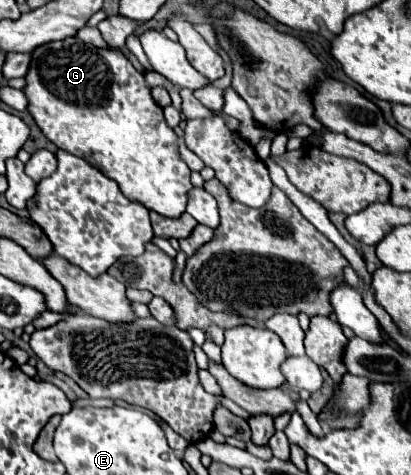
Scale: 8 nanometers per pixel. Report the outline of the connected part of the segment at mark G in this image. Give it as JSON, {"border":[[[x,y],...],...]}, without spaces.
{"border":[[[69,36],[67,40],[57,40],[43,44],[43,48],[35,48],[35,52],[31,52],[31,68],[25,80],[27,84],[23,92],[29,100],[27,110],[35,118],[41,132],[57,148],[81,156],[91,166],[103,170],[105,176],[119,184],[127,198],[141,202],[145,208],[169,218],[177,218],[185,212],[187,192],[193,184],[189,180],[191,170],[179,156],[179,138],[165,124],[163,108],[153,100],[151,88],[143,82],[143,74],[137,72],[123,54],[97,48],[77,40],[77,36]]]}

